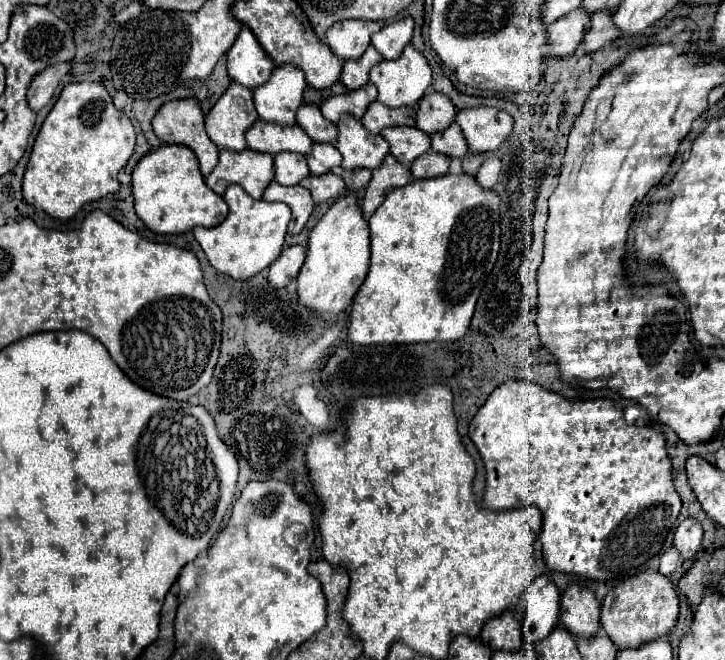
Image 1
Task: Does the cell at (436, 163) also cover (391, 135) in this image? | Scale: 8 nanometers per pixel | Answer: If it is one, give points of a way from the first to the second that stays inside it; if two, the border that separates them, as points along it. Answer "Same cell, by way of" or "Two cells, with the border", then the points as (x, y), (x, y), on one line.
Two cells, with the border (410, 167), (416, 159), (419, 159), (419, 156), (422, 156), (423, 154), (430, 152), (431, 150)

